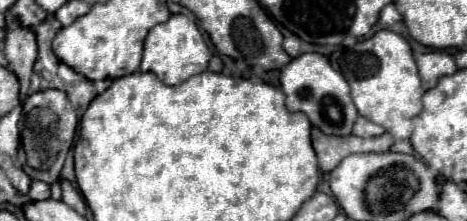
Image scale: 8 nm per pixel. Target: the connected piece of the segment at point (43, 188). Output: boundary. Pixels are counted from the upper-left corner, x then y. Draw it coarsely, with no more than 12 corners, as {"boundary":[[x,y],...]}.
{"boundary":[[32,182],[28,196],[32,200],[48,200],[50,186]]}

